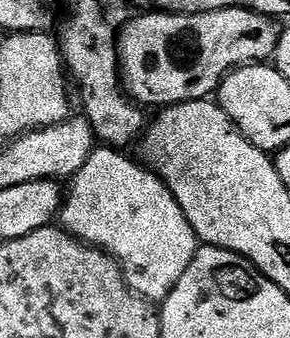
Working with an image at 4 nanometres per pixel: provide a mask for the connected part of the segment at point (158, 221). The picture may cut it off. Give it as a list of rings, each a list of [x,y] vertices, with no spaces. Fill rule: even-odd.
[[[117,148],[94,149],[87,164],[83,164],[81,171],[73,175],[73,187],[64,195],[59,218],[65,221],[64,229],[74,238],[112,254],[120,262],[125,280],[134,294],[154,304],[161,304],[175,284],[179,284],[179,276],[187,272],[191,260],[197,255],[199,239],[187,216],[183,216],[183,208],[156,173],[150,172],[144,165],[136,166],[121,154],[124,153]]]

